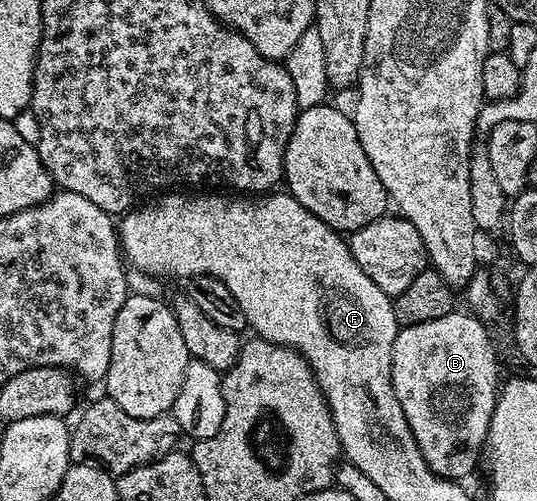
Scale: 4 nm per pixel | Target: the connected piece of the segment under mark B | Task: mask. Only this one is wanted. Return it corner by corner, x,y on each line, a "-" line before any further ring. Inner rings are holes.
453,309
446,313
446,317
438,317
438,321
400,327
392,354
394,393
398,393
398,401
402,401
402,413
406,413
406,421
410,421
414,441
418,441
418,449
422,449
422,457
426,457
432,472
453,481
464,481
475,469
476,462
479,459
481,462
501,382
496,353
484,328
487,327
485,320
467,310
460,310

